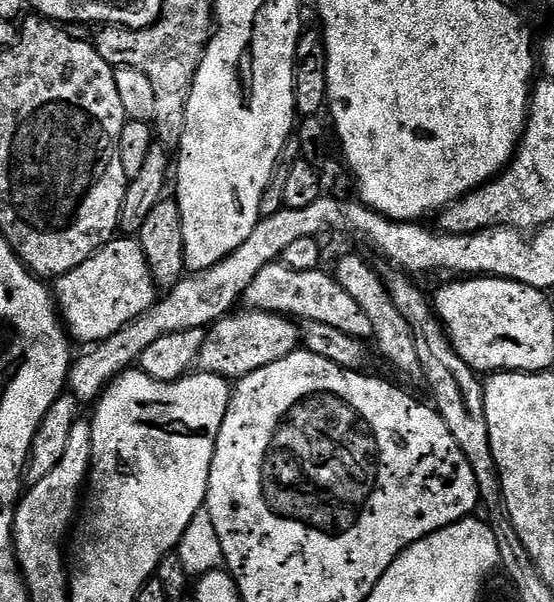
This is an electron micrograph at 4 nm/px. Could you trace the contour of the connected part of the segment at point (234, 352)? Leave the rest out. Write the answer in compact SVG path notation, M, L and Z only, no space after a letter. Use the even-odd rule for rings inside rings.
M234 311L208 326L205 342L197 356L196 368L200 372L240 379L251 375L251 371L259 371L259 367L267 367L267 363L279 363L279 359L298 352L299 329L292 320L279 313L241 312Z

